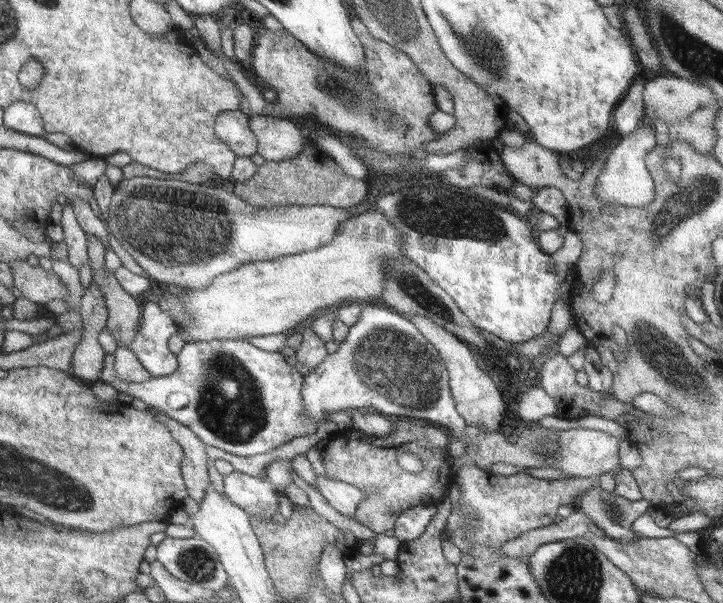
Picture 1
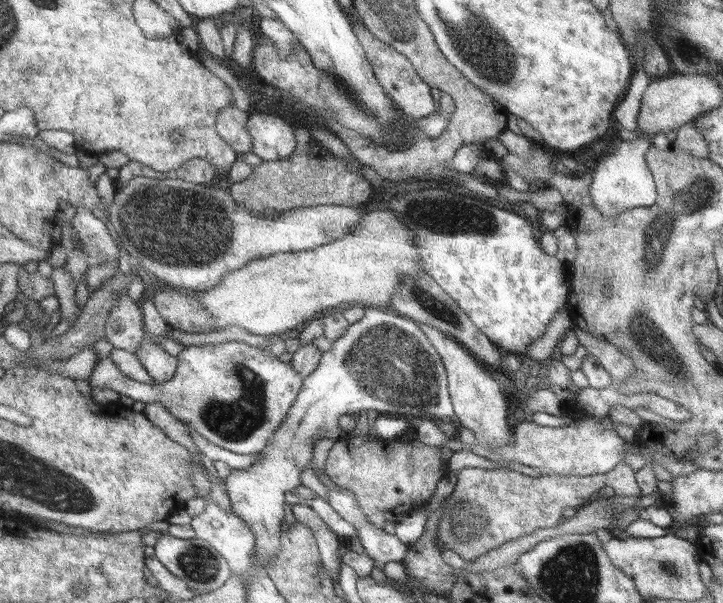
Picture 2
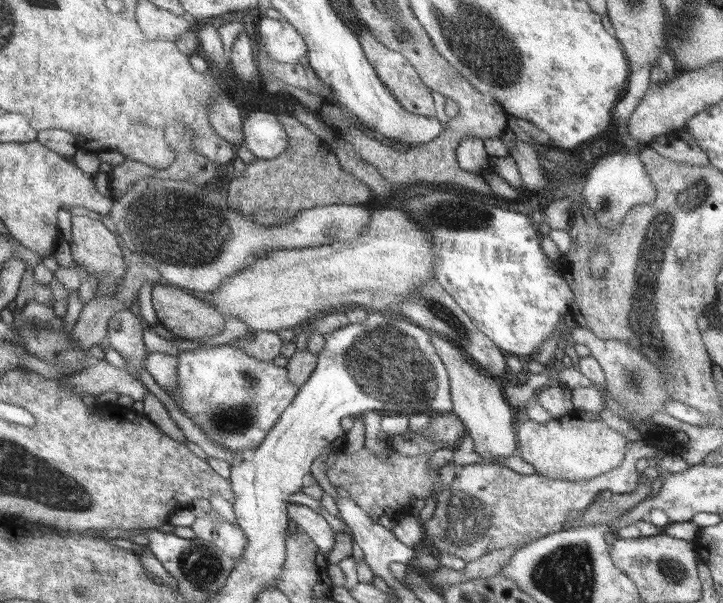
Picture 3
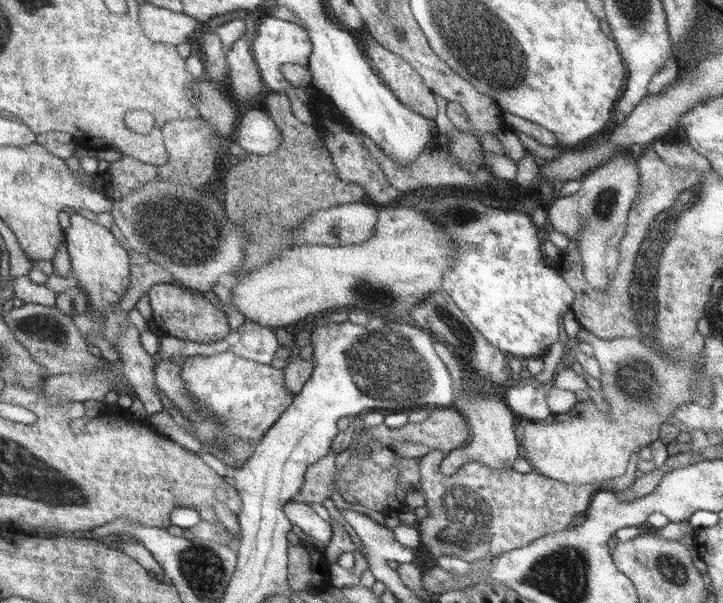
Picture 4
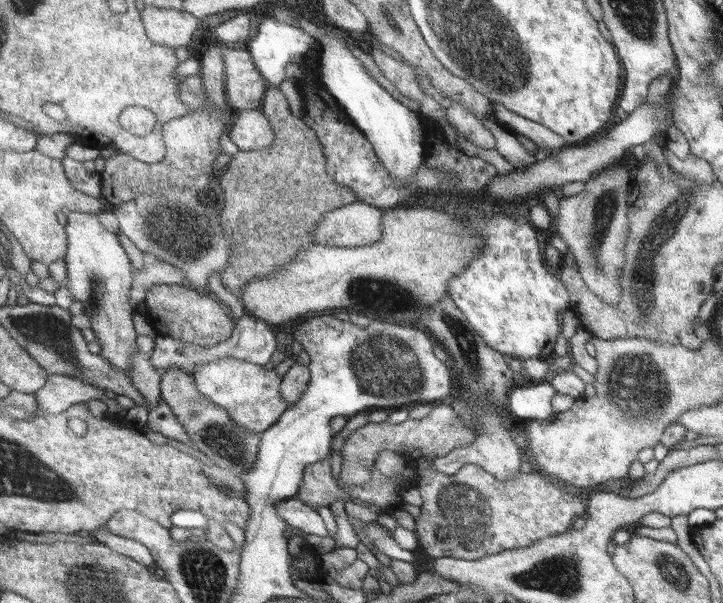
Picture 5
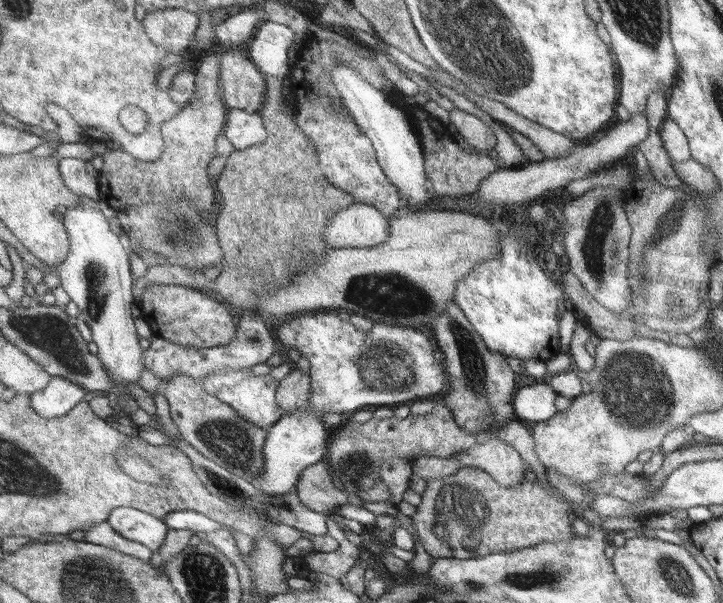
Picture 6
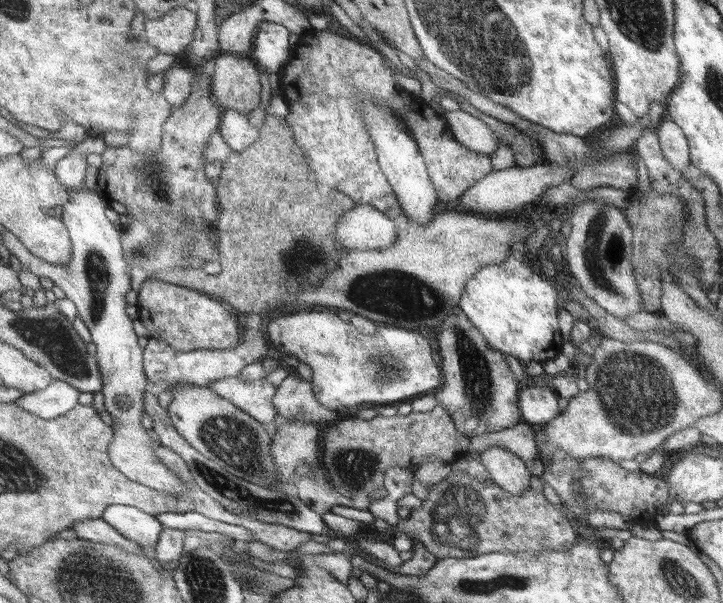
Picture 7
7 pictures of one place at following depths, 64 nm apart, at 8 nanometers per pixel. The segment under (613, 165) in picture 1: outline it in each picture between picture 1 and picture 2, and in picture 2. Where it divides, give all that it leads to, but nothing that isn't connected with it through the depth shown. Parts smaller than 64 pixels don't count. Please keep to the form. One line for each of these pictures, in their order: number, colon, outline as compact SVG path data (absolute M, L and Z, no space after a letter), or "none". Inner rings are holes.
2: M633 134L631 140L621 140L617 144L613 154L601 156L597 166L593 168L593 180L589 184L589 194L593 200L595 210L603 218L613 218L621 214L623 210L633 210L633 208L649 208L657 200L655 184L649 174L649 166L645 160L645 154L653 148L653 136L643 136L643 134Z

